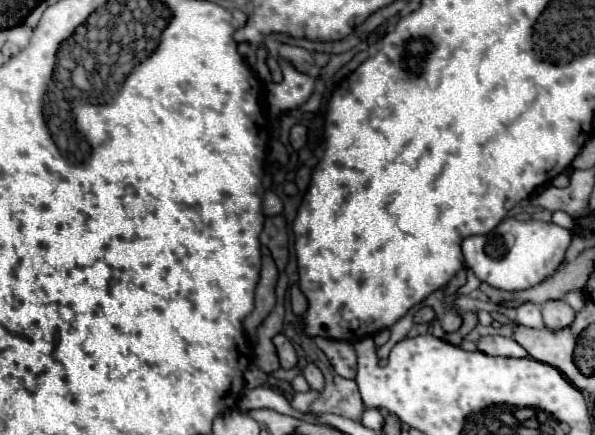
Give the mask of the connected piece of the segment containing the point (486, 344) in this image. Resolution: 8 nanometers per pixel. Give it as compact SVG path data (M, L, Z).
M483 336L477 340L477 346L481 352L489 356L501 356L501 358L527 358L529 356L525 348L521 348L515 340L503 338L503 336Z

